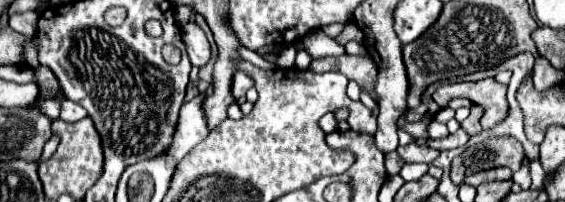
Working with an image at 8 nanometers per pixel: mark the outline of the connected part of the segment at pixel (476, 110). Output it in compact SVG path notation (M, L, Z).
M473 105L473 107L471 107L471 113L469 113L469 117L467 117L465 121L461 121L461 123L459 123L459 125L461 125L461 129L465 129L469 135L475 135L475 133L479 133L479 131L481 131L481 125L479 125L481 113L483 113L483 109Z

